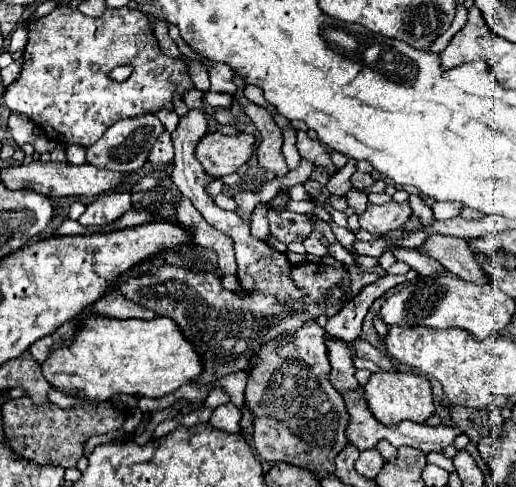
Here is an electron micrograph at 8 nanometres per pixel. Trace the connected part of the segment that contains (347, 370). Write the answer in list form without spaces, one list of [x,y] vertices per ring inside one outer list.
[[[326,338],[326,348],[328,348],[328,360],[330,360],[330,382],[338,392],[356,388],[358,382],[354,378],[354,364],[352,364],[352,350],[350,344],[344,340],[334,340]]]

